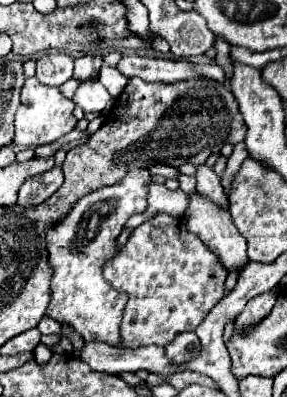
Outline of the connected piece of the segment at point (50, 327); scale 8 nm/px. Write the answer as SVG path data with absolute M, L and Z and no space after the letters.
M43 317L41 323L37 325L37 329L39 329L43 335L57 335L57 333L61 333L61 325L59 325L55 319L51 319L51 317Z

